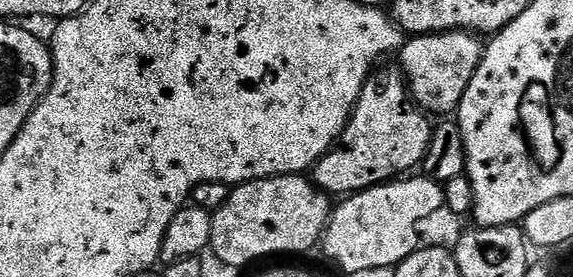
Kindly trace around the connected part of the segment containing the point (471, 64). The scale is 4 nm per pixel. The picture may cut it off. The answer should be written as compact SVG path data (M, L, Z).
M466 30L408 37L397 51L397 65L407 79L412 102L431 116L447 116L450 110L451 113L458 111L461 96L465 96L465 88L469 88L469 80L473 80L473 72L481 64L484 49L484 43Z

